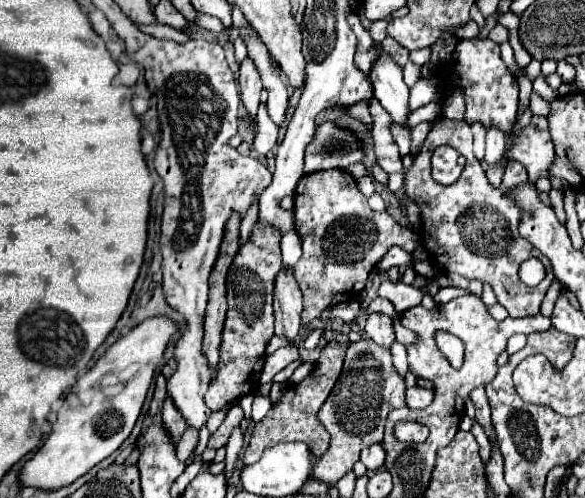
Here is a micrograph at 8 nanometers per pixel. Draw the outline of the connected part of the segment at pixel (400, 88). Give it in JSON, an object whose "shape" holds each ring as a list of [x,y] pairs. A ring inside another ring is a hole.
{"shape":[[[375,44],[379,50],[379,58],[373,64],[373,70],[369,74],[369,80],[373,84],[373,94],[381,102],[381,106],[389,112],[391,120],[395,124],[407,126],[409,120],[409,86],[403,82],[403,70],[401,66],[393,64],[385,52],[381,52],[379,44]]]}

